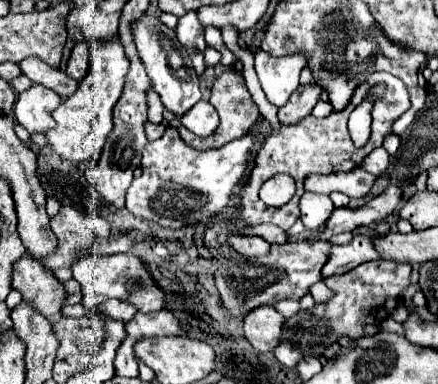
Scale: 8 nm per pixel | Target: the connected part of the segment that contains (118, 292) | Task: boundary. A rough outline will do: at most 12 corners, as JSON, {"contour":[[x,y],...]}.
{"contour":[[136,254],[74,262],[86,308],[110,298],[144,314],[164,292]]}

